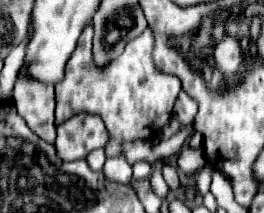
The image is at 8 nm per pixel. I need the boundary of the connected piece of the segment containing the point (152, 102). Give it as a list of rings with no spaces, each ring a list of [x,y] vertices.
[[[88,24],[80,34],[78,46],[72,52],[64,68],[64,78],[56,88],[56,124],[66,122],[74,114],[88,112],[100,114],[108,132],[112,134],[112,144],[106,146],[107,158],[120,156],[120,146],[132,140],[150,140],[162,126],[172,118],[174,102],[180,94],[180,80],[176,76],[160,74],[152,66],[152,32],[146,28],[140,36],[126,44],[124,54],[108,66],[108,70],[98,72],[92,66],[92,26]]]

